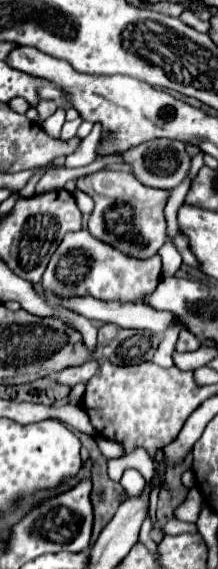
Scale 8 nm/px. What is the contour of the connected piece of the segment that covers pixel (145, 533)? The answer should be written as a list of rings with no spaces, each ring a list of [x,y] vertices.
[[[146,519],[144,525],[142,525],[142,529],[140,529],[140,541],[150,549],[150,553],[158,553],[158,551],[156,551],[158,545],[150,539],[150,527],[152,527],[152,525],[150,525],[150,519]]]

